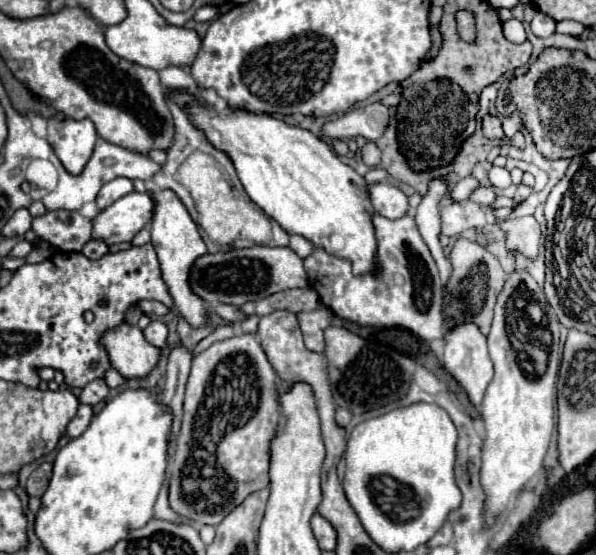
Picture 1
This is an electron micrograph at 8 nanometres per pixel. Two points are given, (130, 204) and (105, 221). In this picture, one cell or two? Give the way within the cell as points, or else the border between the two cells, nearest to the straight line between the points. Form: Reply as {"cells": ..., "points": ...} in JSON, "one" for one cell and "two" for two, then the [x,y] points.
{"cells":"one","points":[[109,214]]}

